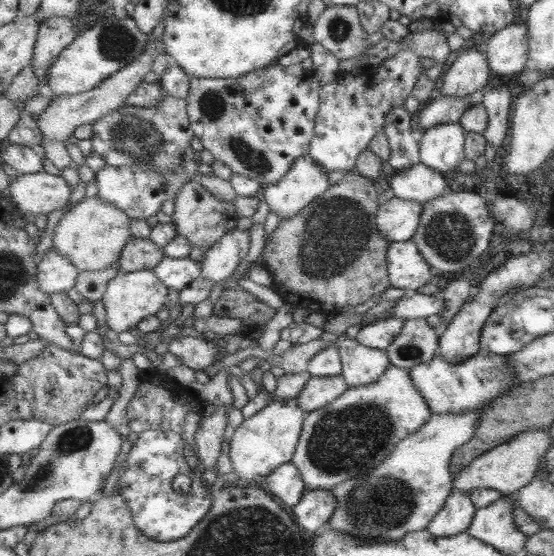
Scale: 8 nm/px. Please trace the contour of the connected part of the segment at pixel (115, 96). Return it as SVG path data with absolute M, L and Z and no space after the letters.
M164 37L161 40L151 38L150 46L141 58L136 59L133 64L106 79L101 86L91 91L85 91L82 94L55 96L52 103L39 117L38 125L43 133L43 141L67 141L67 139L71 139L76 135L79 126L94 125L103 117L111 115L111 113L115 114L115 111L128 103L131 94L139 89L139 86L145 81L145 77L153 71L155 56L164 52L169 54Z

